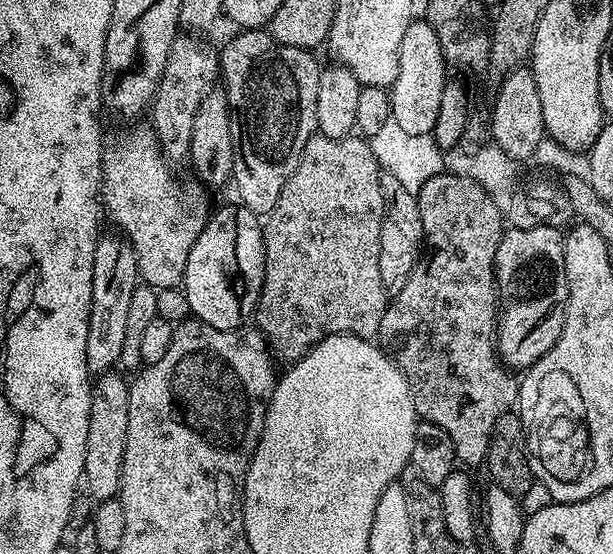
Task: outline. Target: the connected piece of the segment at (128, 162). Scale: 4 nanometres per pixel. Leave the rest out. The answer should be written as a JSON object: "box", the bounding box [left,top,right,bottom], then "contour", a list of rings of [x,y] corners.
{"box":[101,126,213,289],"contour":[[[150,126],[135,127],[116,143],[108,142],[103,153],[103,186],[101,207],[116,223],[118,230],[131,243],[131,248],[139,266],[139,278],[146,286],[156,289],[178,288],[183,281],[185,265],[189,261],[189,249],[201,237],[213,207],[207,204],[208,192],[198,182],[190,181],[179,187],[171,176],[168,160],[159,150],[159,140]]]}

